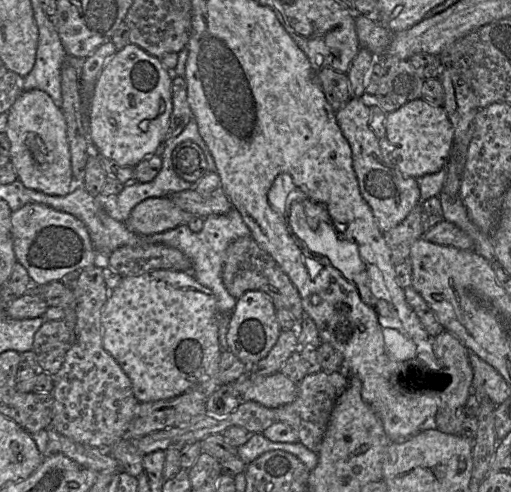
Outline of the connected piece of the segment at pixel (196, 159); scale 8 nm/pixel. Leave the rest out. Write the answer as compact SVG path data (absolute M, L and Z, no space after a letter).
M184 141L174 149L172 163L176 174L189 183L196 183L207 169L202 149L192 141Z

